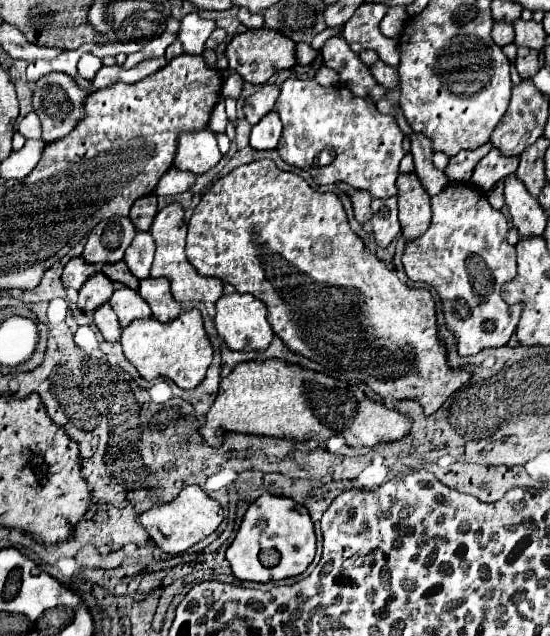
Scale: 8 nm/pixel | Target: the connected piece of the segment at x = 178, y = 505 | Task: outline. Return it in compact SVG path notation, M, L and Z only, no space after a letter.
M187 486L179 492L179 496L173 502L167 504L157 504L151 510L143 512L137 522L145 526L145 530L149 532L151 540L167 554L181 554L185 552L189 546L197 544L199 540L207 538L211 532L215 532L219 528L219 524L223 522L225 514L221 504L207 496L199 486Z

